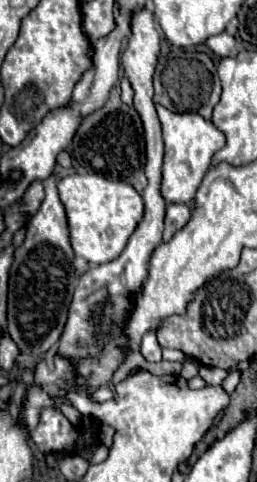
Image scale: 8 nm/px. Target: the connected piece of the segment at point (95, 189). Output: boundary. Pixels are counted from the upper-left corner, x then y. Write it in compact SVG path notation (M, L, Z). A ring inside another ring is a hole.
M72 173L58 179L58 193L66 209L72 249L88 263L100 265L116 259L144 215L144 201L132 185L124 181L110 181L94 173Z

